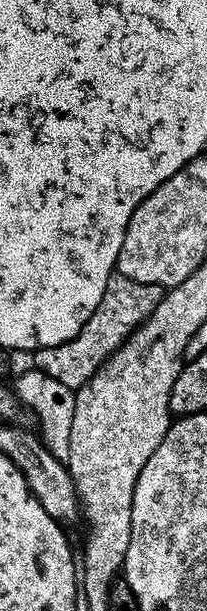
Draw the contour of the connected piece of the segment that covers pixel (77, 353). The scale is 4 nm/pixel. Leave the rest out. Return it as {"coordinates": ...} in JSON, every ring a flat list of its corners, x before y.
{"coordinates":[[115,272,108,280,108,288,104,288,104,296,100,296,100,304,96,304,96,312,88,316,84,328,80,328,75,338,64,344,45,346,33,351,33,369,44,372,44,376,52,376,52,380,60,380,60,384,68,384,71,388,84,385,126,343,131,332,145,318,152,316,163,293,163,287,140,284,140,280,128,280,128,276]]}

